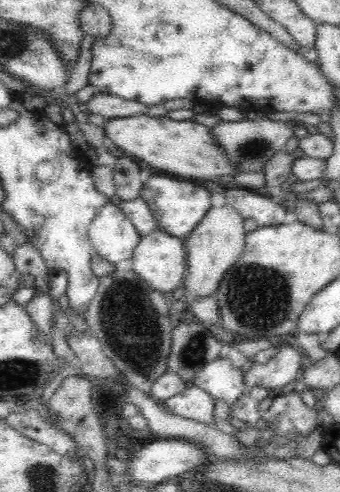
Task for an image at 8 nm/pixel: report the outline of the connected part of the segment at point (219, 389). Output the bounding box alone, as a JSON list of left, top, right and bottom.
[190,354,245,405]

